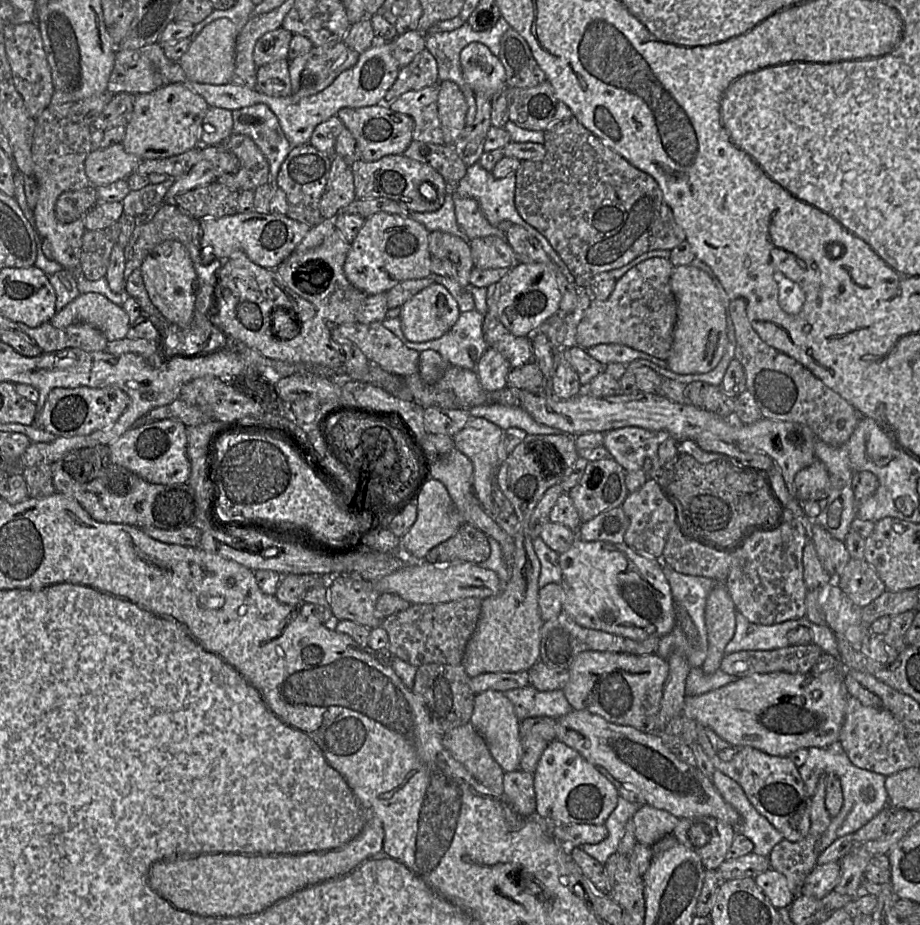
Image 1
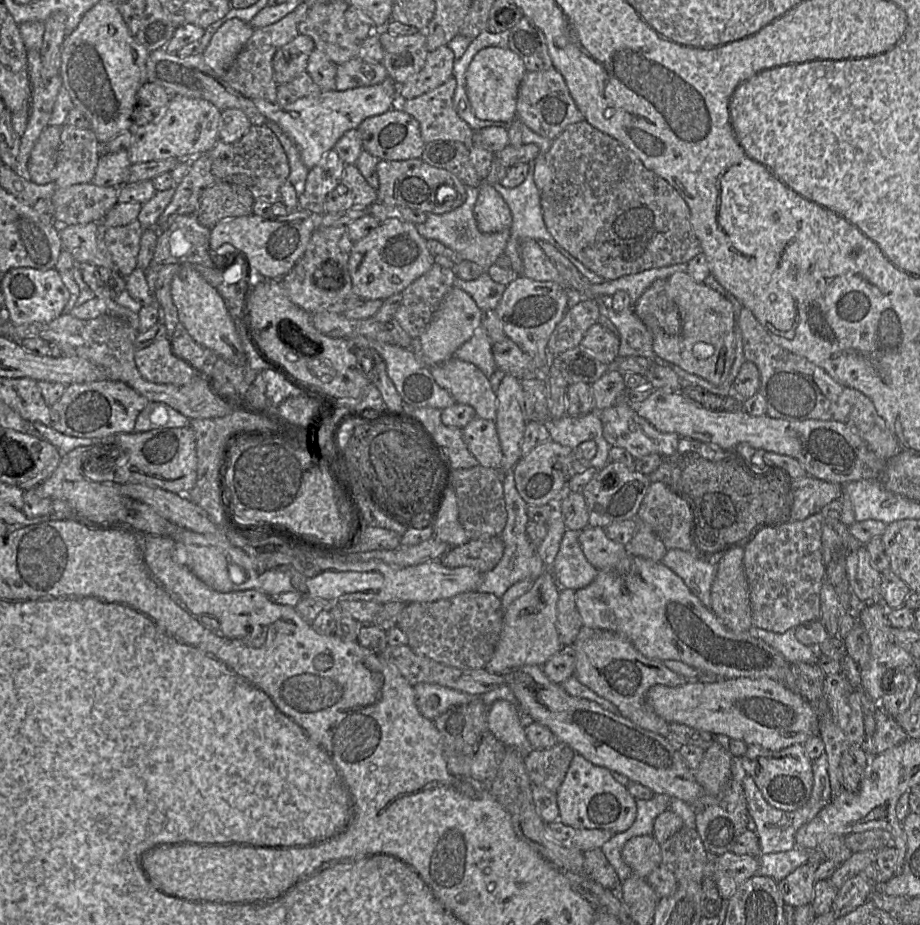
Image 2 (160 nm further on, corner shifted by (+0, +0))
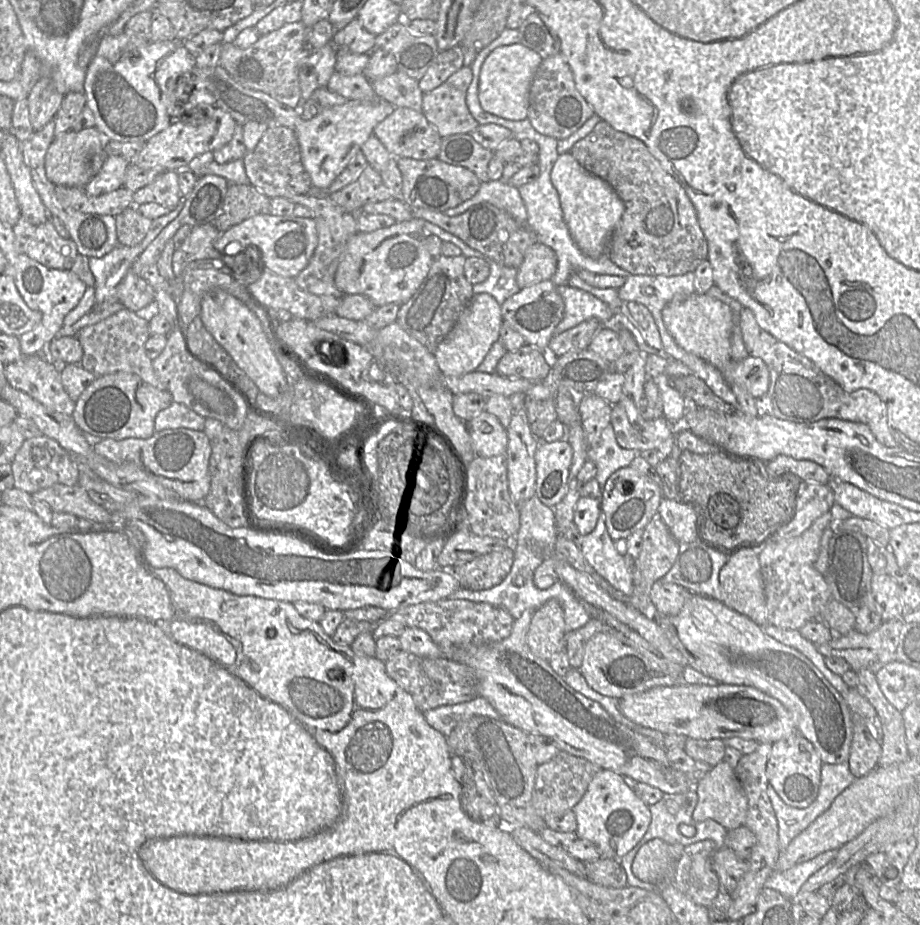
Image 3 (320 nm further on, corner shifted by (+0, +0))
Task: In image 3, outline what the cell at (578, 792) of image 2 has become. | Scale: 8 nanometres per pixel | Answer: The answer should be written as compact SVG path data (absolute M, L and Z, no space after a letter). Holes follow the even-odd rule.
M608 769L596 773L572 811L577 821L575 832L581 838L593 842L601 856L615 860L619 860L640 842L651 822L649 806L626 785L621 775Z

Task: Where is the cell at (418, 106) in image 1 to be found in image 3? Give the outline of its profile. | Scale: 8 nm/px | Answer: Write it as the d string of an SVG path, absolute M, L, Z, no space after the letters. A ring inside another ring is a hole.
M463 66L440 86L424 93L421 112L441 137L470 134L479 125L466 103L472 78L471 66Z

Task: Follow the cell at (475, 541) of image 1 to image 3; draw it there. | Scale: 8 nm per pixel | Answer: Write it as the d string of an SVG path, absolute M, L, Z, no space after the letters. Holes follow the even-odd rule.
M498 549L449 569L461 588L473 591L487 590L500 584L509 574L514 562L513 550Z

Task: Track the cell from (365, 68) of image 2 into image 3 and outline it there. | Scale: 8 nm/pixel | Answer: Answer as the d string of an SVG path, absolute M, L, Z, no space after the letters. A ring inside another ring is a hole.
M397 71L391 75L371 81L378 98L394 105L421 112L424 93L419 88L418 80Z

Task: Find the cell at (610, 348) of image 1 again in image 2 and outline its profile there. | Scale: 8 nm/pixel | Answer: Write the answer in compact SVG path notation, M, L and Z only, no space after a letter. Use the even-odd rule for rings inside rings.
M599 295L594 299L600 315L606 316L618 329L619 358L641 356L653 362L654 357L658 357L653 350L654 342L651 331L635 314L633 308L616 311L612 307L611 297Z

